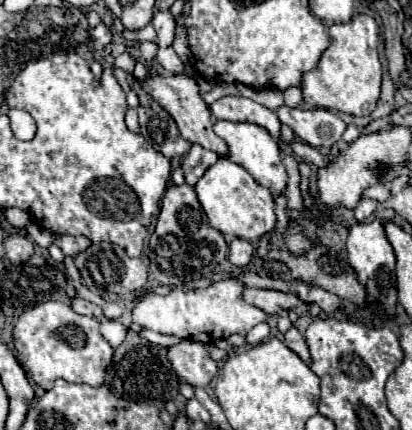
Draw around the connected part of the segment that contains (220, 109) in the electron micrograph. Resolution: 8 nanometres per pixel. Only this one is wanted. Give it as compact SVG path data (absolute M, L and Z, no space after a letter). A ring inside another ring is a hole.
M225 96L219 98L209 106L211 114L219 120L233 120L233 122L253 122L269 130L273 138L279 138L279 118L273 110L257 104L255 100L243 96Z

